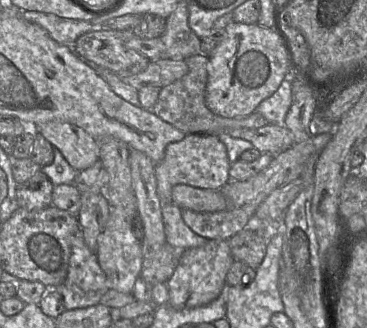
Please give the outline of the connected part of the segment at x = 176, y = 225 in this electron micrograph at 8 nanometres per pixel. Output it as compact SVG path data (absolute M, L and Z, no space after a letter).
M174 202L162 207L162 219L166 235L166 243L173 248L183 249L203 246L207 239L194 233L182 218L182 209Z

